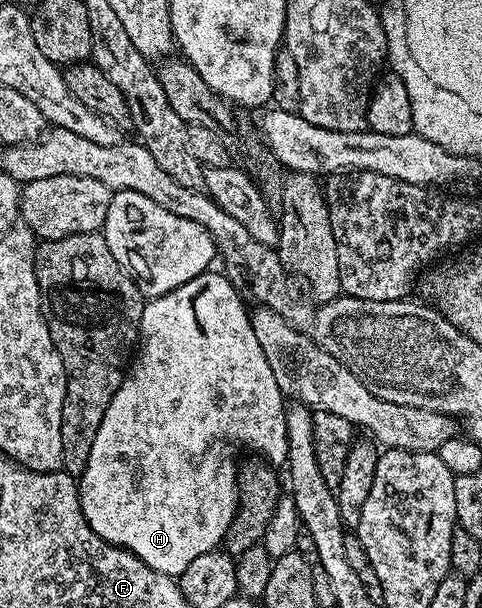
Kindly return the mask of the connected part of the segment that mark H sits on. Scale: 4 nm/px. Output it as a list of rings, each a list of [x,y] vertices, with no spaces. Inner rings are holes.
[[[209,271],[190,279],[190,283],[182,283],[182,287],[166,295],[145,300],[138,334],[142,344],[130,368],[125,372],[124,381],[118,387],[114,399],[110,399],[110,407],[106,407],[106,415],[102,415],[102,427],[98,427],[94,447],[90,447],[90,459],[86,463],[84,472],[78,477],[80,506],[89,527],[104,541],[119,545],[121,549],[129,549],[138,559],[142,559],[142,563],[146,563],[154,571],[165,573],[168,577],[179,578],[180,574],[186,571],[186,567],[190,567],[190,563],[198,559],[198,555],[206,555],[223,542],[236,514],[238,468],[236,456],[243,449],[253,449],[256,452],[253,454],[262,455],[263,460],[273,467],[283,466],[288,460],[284,414],[286,398],[281,393],[278,383],[274,383],[274,371],[270,371],[270,363],[266,363],[266,355],[262,355],[262,346],[258,344],[258,338],[254,335],[249,310],[247,308],[244,310],[244,301],[235,288],[239,289],[223,272]]]

